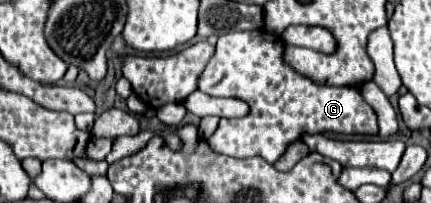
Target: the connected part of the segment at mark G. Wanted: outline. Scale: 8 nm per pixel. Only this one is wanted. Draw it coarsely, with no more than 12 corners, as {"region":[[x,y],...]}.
{"region":[[261,30],[221,36],[199,76],[239,98],[207,140],[273,164],[301,134],[377,134],[355,88],[313,84]]}

